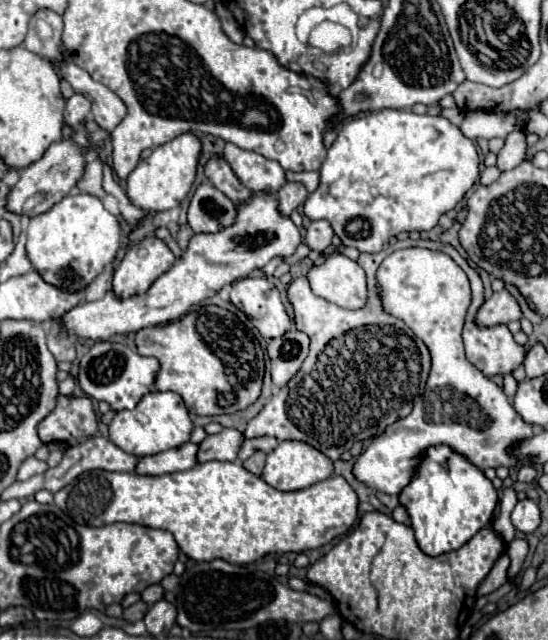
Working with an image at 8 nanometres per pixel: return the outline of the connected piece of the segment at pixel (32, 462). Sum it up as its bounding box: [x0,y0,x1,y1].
[19,457,47,473]

